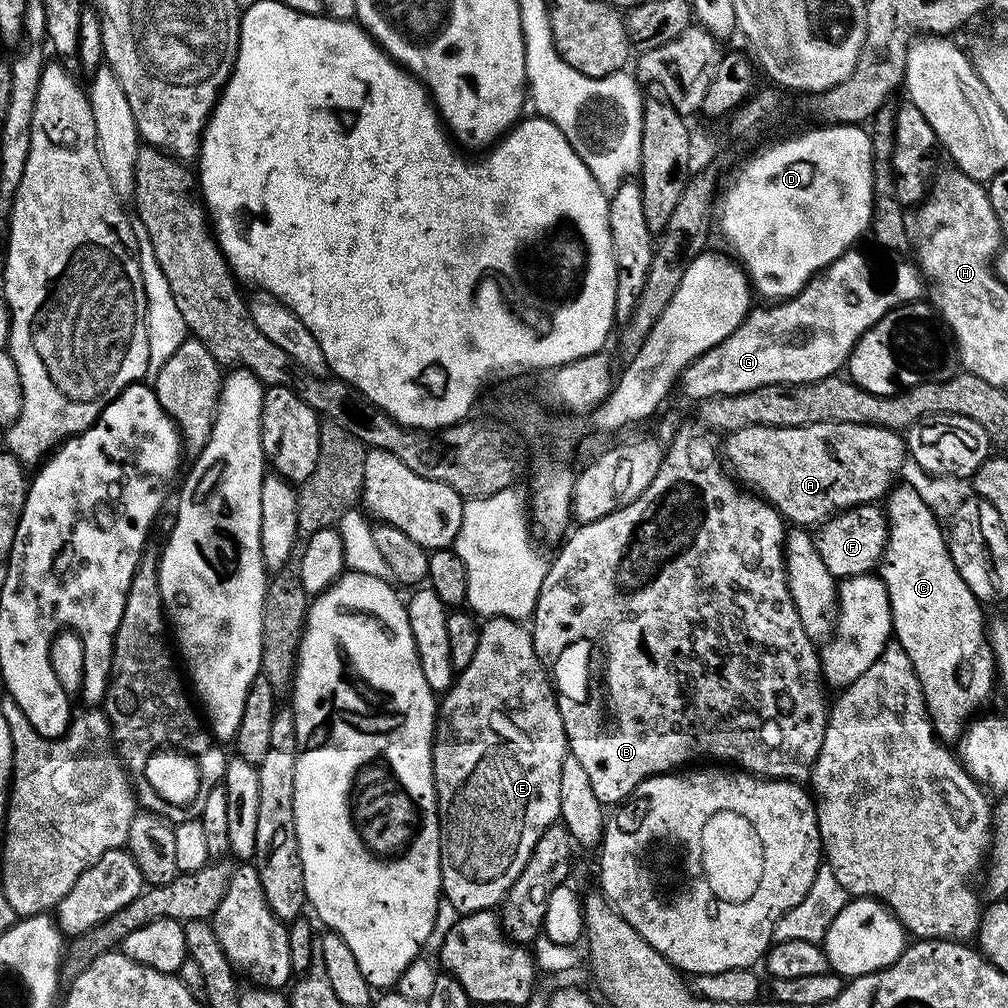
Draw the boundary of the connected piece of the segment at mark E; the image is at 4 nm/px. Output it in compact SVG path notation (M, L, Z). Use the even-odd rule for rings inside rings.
M491 617L480 624L478 651L470 661L470 666L459 669L453 679L451 688L443 693L438 704L436 731L432 741L432 773L436 797L440 807L440 887L443 899L449 900L457 910L465 912L486 912L495 909L507 896L510 886L514 886L514 878L522 874L530 854L534 850L538 838L546 829L560 820L560 795L562 794L562 762L570 755L568 750L568 736L562 726L562 714L556 705L556 689L541 664L538 654L534 650L531 631L521 621L508 617Z

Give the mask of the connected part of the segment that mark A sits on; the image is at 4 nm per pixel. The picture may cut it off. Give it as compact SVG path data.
M818 422L793 428L746 426L746 430L723 437L722 456L731 475L745 489L774 505L789 525L819 526L838 512L883 501L901 479L904 460L906 464L906 440L897 429L854 422Z

